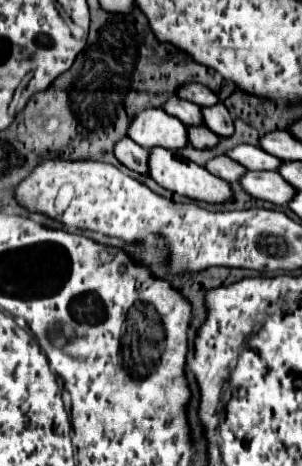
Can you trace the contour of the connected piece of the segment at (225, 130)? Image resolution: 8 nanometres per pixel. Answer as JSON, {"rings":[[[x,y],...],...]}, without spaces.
{"rings":[[[213,105],[211,109],[203,109],[203,117],[205,117],[205,125],[217,133],[219,137],[231,137],[235,127],[233,127],[233,117],[229,115],[229,111],[225,109],[225,105]]]}

